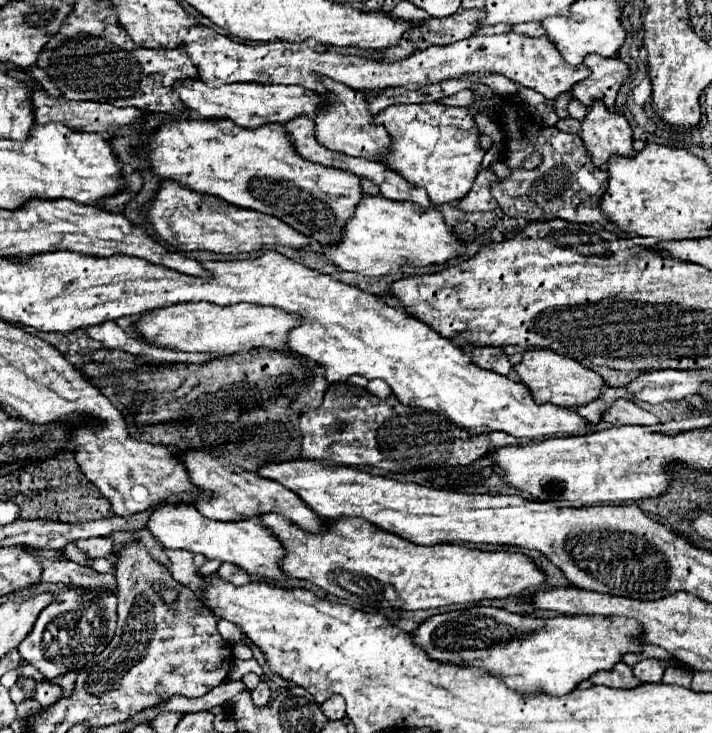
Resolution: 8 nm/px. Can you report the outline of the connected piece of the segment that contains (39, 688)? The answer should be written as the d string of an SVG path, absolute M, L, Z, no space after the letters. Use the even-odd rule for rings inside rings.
M38 683L38 685L34 687L32 697L34 697L36 701L40 701L40 705L42 705L43 708L47 708L56 703L56 701L62 697L62 691L60 691L60 687L58 687L58 685Z

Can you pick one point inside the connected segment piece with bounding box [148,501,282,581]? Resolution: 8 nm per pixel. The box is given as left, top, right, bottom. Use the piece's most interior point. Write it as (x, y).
(177, 526)

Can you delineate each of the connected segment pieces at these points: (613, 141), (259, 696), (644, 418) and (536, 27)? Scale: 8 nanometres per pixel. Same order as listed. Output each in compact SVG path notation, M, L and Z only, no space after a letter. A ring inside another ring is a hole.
M596 101L590 107L590 113L582 121L580 139L588 147L592 163L602 167L612 155L632 157L632 129L624 115L612 113L602 101Z
M260 681L260 685L252 691L252 701L256 707L266 707L270 701L270 689L264 681Z
M618 399L606 413L604 413L604 423L612 427L622 427L622 425L658 425L658 417L652 413L640 409L636 403L628 399Z
M520 23L520 25L514 25L514 33L524 33L524 35L544 35L544 27L542 23Z

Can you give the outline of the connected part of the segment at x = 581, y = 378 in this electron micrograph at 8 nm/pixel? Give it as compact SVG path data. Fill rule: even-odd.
M530 349L524 353L522 361L514 367L522 379L522 383L532 391L536 403L554 403L558 407L576 409L580 405L588 405L590 401L598 399L606 381L592 369L580 365L570 357L562 357L548 349Z

